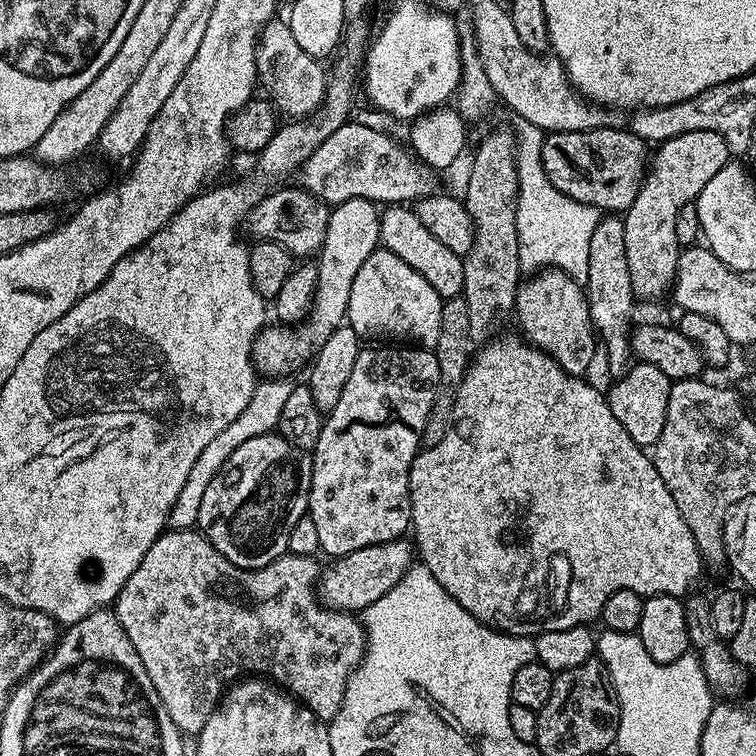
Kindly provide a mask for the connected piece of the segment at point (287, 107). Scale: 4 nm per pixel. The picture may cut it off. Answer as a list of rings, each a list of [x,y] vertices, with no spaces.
[[[274,18],[265,24],[260,32],[260,39],[256,42],[256,78],[262,92],[264,88],[263,95],[271,100],[283,115],[285,112],[288,118],[308,118],[319,110],[321,102],[324,101],[324,92],[328,88],[326,68],[320,64],[323,63],[317,57],[306,54],[306,50],[298,46],[287,19]]]

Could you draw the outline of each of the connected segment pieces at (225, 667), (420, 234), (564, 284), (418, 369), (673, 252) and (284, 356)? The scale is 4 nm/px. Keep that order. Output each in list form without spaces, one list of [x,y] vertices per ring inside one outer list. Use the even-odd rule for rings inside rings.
[[[172,528],[161,532],[160,537],[150,546],[150,550],[146,550],[146,558],[142,558],[142,562],[138,562],[138,570],[134,570],[134,574],[130,574],[130,578],[126,578],[126,586],[122,586],[122,590],[117,594],[114,601],[114,611],[118,622],[122,626],[122,630],[126,630],[126,638],[134,646],[134,650],[138,650],[138,658],[142,658],[142,666],[146,666],[146,674],[150,674],[150,682],[154,682],[154,690],[158,690],[158,698],[162,698],[162,706],[166,706],[166,714],[170,714],[170,718],[174,722],[174,726],[178,726],[178,730],[188,738],[195,737],[202,730],[202,726],[206,726],[206,722],[210,718],[210,714],[215,710],[220,702],[222,693],[235,681],[237,678],[243,677],[245,674],[259,674],[261,677],[267,678],[269,681],[275,682],[283,691],[291,694],[303,707],[310,709],[319,720],[331,722],[338,710],[342,706],[342,698],[346,694],[346,686],[348,680],[352,676],[353,670],[360,665],[360,661],[364,658],[364,650],[366,641],[364,639],[363,623],[351,612],[337,612],[335,608],[325,608],[318,599],[318,581],[322,571],[321,565],[316,565],[317,561],[311,556],[293,556],[285,554],[278,557],[274,562],[270,562],[261,568],[243,568],[242,566],[234,566],[234,562],[230,562],[226,558],[222,558],[222,554],[218,554],[218,550],[214,550],[214,546],[204,533],[192,528]]]
[[[388,206],[381,212],[384,213],[380,216],[379,243],[383,248],[398,254],[398,258],[402,258],[406,266],[414,266],[414,270],[418,270],[418,274],[422,274],[422,278],[426,278],[426,282],[430,282],[430,286],[434,286],[434,290],[438,290],[444,300],[461,295],[464,291],[463,256],[454,254],[454,250],[447,248],[443,242],[438,242],[438,238],[434,238],[434,234],[430,234],[430,230],[422,226],[422,218],[418,218],[418,214],[411,207]]]
[[[560,268],[539,269],[521,283],[516,292],[515,316],[528,343],[541,348],[572,376],[583,377],[596,352],[598,356],[598,333],[592,327],[585,289]]]
[[[388,346],[392,348],[368,348],[361,347],[358,354],[358,362],[354,362],[354,370],[350,370],[350,378],[346,382],[342,394],[338,397],[338,406],[323,417],[324,425],[320,431],[320,437],[316,447],[311,449],[312,457],[312,485],[308,495],[307,515],[314,518],[314,526],[318,530],[318,542],[320,552],[328,555],[328,558],[345,556],[354,550],[362,550],[362,546],[378,546],[391,540],[399,540],[409,531],[412,522],[412,507],[410,506],[410,490],[408,479],[410,478],[410,466],[414,462],[416,453],[421,451],[420,439],[422,430],[428,421],[428,415],[432,412],[432,403],[437,398],[440,386],[438,374],[438,358],[435,351],[419,346]]]
[[[694,130],[690,134],[678,134],[678,138],[670,138],[659,145],[660,148],[651,153],[650,167],[647,169],[642,186],[634,198],[628,211],[623,213],[624,233],[626,234],[626,266],[630,266],[630,286],[633,297],[644,300],[656,300],[671,289],[676,279],[678,262],[682,245],[678,242],[678,234],[674,234],[674,226],[678,218],[678,210],[683,204],[693,203],[696,195],[722,170],[722,166],[730,163],[730,153],[726,146],[726,138],[722,134],[714,134],[714,130]]]
[[[350,198],[350,202],[335,205],[328,213],[326,238],[322,242],[315,261],[318,280],[313,294],[312,307],[307,316],[292,326],[266,326],[259,334],[253,348],[253,363],[257,373],[268,378],[278,378],[288,374],[288,370],[298,364],[307,365],[316,351],[345,323],[350,306],[350,286],[362,262],[366,262],[370,251],[368,244],[368,208],[369,201],[362,198]]]

